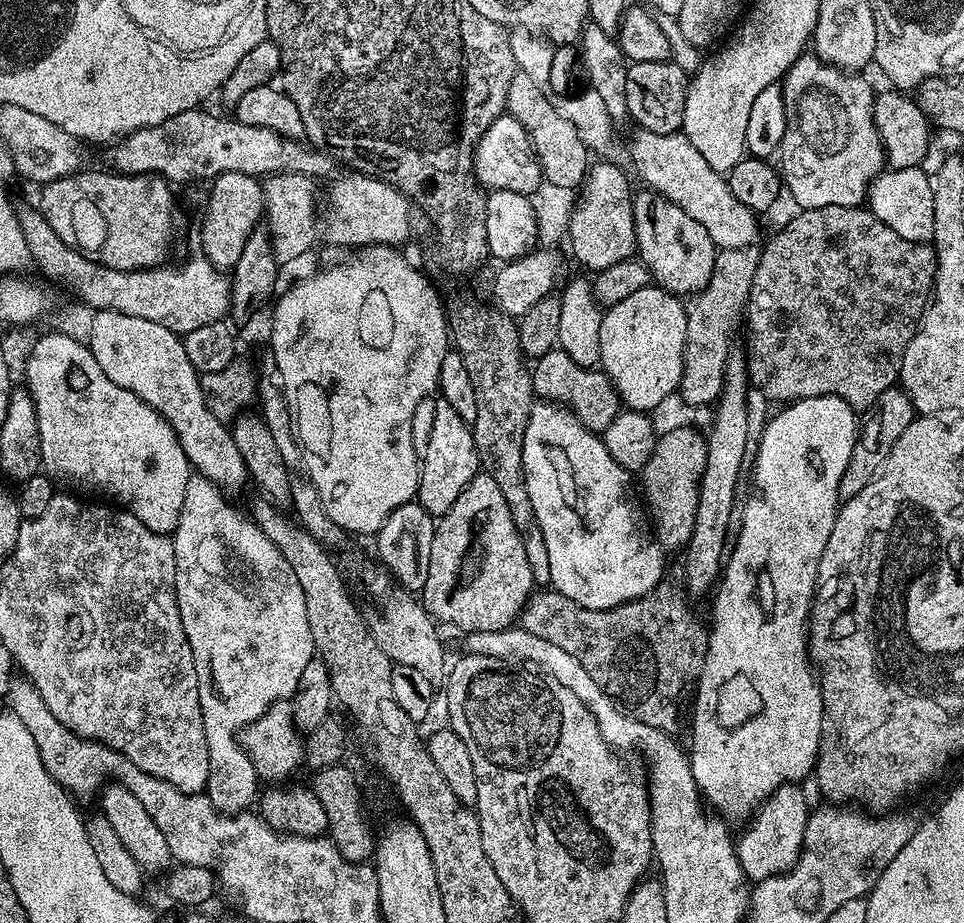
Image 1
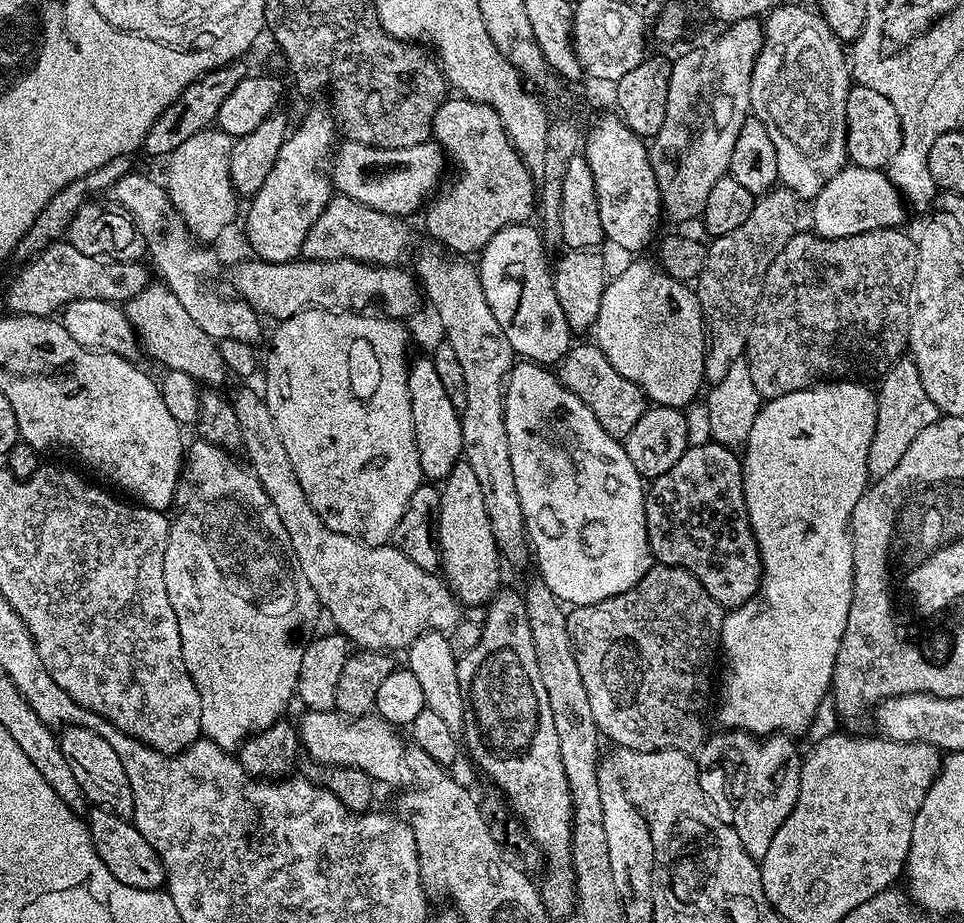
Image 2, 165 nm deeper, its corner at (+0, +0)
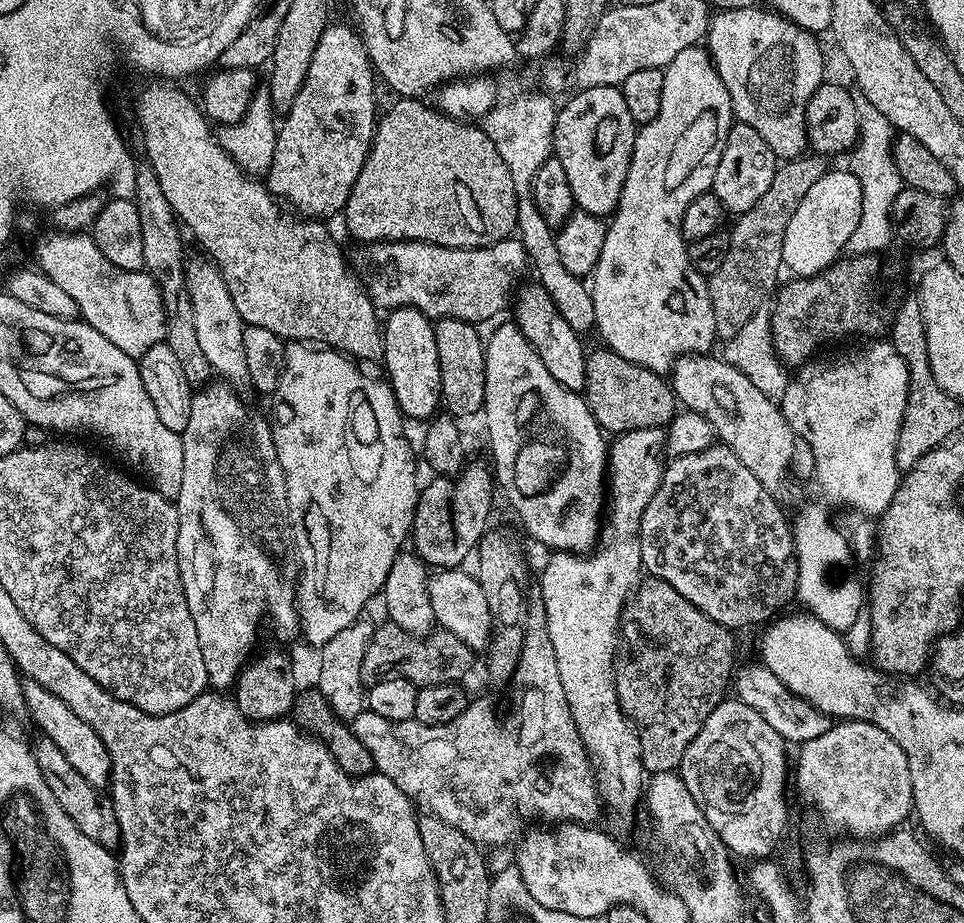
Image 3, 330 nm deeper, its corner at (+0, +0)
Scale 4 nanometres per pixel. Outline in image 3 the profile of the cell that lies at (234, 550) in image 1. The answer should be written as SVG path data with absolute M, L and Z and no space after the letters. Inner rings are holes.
M209 382L193 395L190 406L190 422L186 422L186 430L182 434L182 490L174 501L178 510L178 566L182 586L186 594L186 602L190 606L190 614L194 618L194 630L198 630L198 646L202 646L202 662L206 662L208 683L213 689L228 690L236 683L241 669L248 664L253 655L252 643L256 640L256 627L260 624L260 615L265 612L272 623L272 632L280 640L297 639L300 627L300 610L296 606L296 586L298 583L298 564L290 551L290 521L288 518L288 495L286 494L286 478L282 466L278 462L278 454L274 446L272 430L267 419L255 416L236 396L229 385L223 382Z

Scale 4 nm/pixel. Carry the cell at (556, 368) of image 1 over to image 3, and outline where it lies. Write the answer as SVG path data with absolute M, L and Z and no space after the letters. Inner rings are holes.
M600 346L597 352L589 351L585 355L584 373L584 401L605 433L664 428L678 411L672 385L661 373L646 370L622 358L622 354L614 354L607 346Z

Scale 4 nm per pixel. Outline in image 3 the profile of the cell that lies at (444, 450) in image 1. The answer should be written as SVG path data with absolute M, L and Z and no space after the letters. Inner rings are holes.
M393 308L382 324L384 355L382 365L388 373L386 379L401 413L412 420L427 422L437 415L441 407L440 375L438 374L438 348L434 343L434 324L417 308Z

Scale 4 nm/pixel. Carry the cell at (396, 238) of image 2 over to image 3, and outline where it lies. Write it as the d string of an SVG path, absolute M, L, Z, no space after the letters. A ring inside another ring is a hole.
M516 238L485 248L447 248L417 240L381 240L367 248L368 260L380 275L366 288L377 309L417 308L429 318L449 316L477 326L483 325L483 320L495 321L507 304L509 307L516 280L523 281L524 271L530 268L526 250Z

